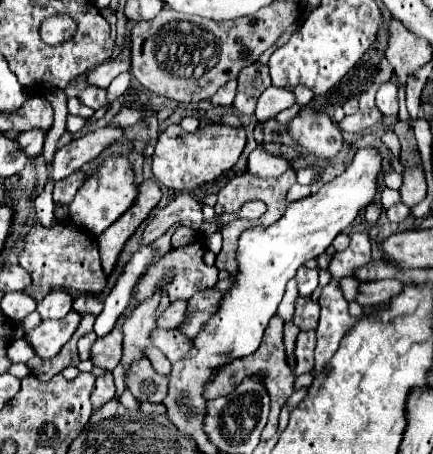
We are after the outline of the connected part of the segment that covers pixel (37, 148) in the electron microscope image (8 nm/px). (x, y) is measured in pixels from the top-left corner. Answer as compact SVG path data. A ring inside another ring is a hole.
M33 128L33 130L23 132L23 134L17 138L17 142L21 142L21 146L25 146L25 152L27 152L31 158L35 158L35 156L43 150L45 138L47 138L47 132L45 132L45 130Z

